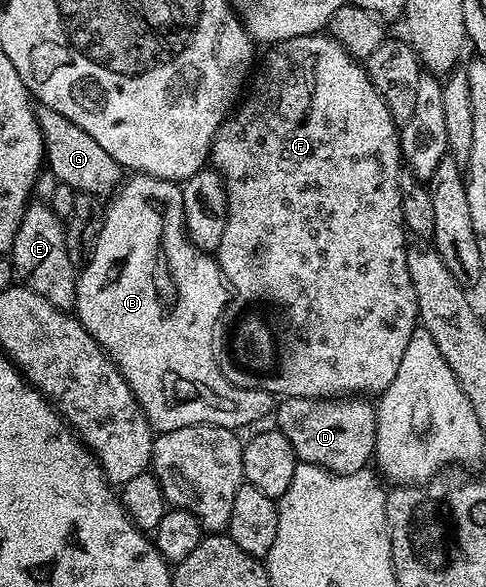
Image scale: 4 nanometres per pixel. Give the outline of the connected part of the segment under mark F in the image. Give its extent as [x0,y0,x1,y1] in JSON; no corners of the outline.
[210,33,419,399]

